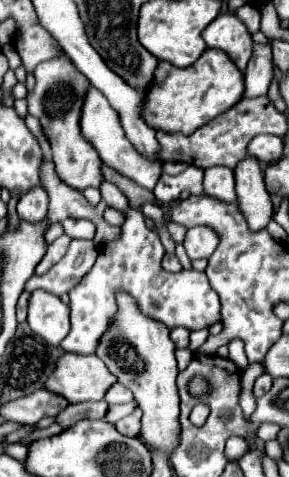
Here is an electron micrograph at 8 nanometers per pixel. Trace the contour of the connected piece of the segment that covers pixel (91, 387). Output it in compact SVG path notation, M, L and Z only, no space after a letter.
M65 352L45 380L45 388L63 396L67 402L85 402L101 400L115 382L115 376L95 354L81 356Z

